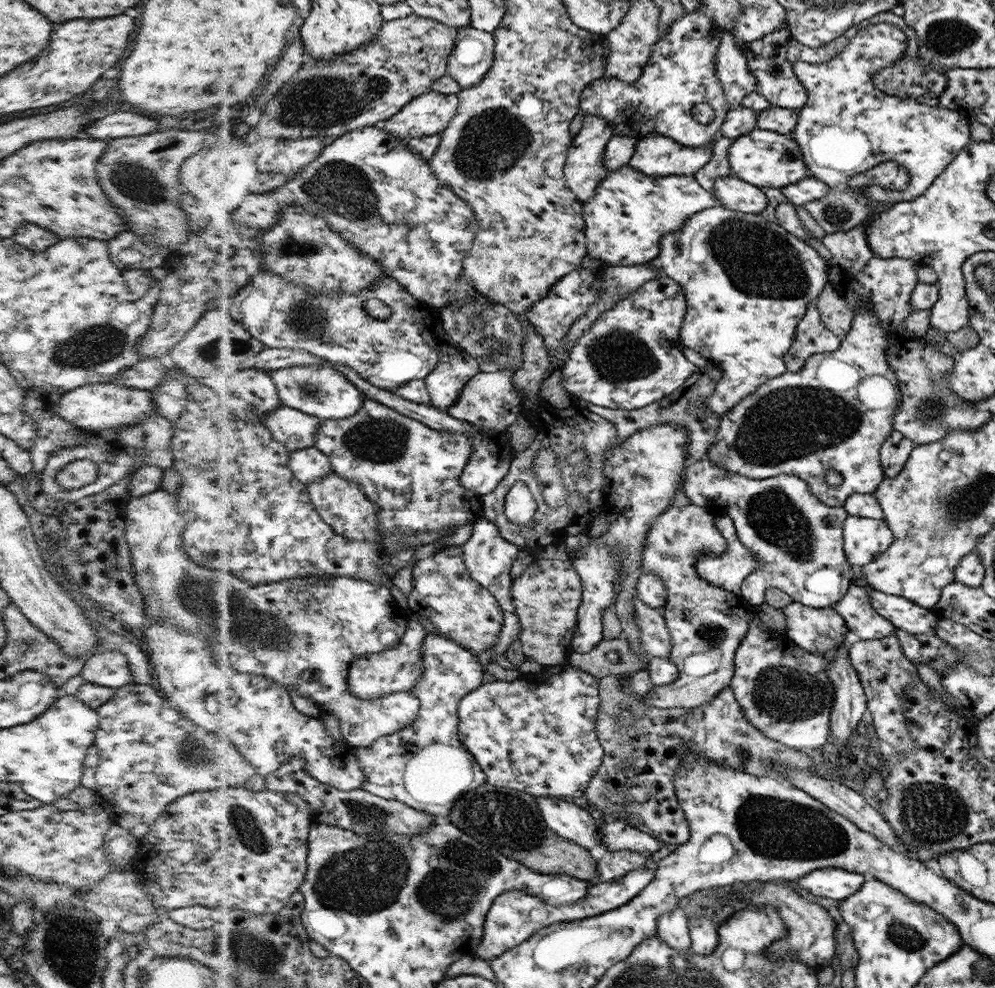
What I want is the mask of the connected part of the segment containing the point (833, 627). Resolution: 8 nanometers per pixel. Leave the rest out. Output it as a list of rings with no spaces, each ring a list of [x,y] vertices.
[[[792,602],[782,610],[787,622],[786,635],[808,652],[827,653],[836,650],[844,643],[844,634],[850,631],[846,620],[833,607],[819,609]]]

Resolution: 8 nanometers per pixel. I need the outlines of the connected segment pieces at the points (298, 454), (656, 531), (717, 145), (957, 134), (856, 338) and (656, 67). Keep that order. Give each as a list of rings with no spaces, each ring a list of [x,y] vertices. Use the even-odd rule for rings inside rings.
[[[318,447],[293,451],[291,467],[296,476],[308,485],[334,472],[331,457]]]
[[[690,504],[684,508],[671,506],[651,528],[647,535],[647,544],[643,547],[642,574],[658,575],[667,587],[667,603],[662,607],[661,615],[669,628],[673,647],[668,659],[678,665],[680,676],[670,686],[653,687],[647,696],[647,706],[651,710],[672,708],[696,708],[701,704],[710,703],[719,692],[730,686],[735,676],[735,656],[738,652],[743,636],[750,631],[752,624],[763,630],[774,629],[762,623],[756,615],[757,605],[748,604],[741,595],[732,593],[728,589],[720,588],[699,576],[696,564],[702,555],[720,556],[727,550],[727,539],[715,524],[715,517],[706,509]]]
[[[723,136],[720,140],[712,143],[712,156],[709,161],[699,168],[693,175],[701,185],[713,194],[713,186],[718,177],[732,176],[729,165],[728,153],[734,138]]]
[[[884,22],[860,29],[841,54],[828,62],[812,64],[795,60],[792,64],[796,76],[808,92],[808,99],[805,106],[798,109],[800,120],[790,137],[800,145],[808,176],[824,181],[831,188],[825,197],[806,203],[805,207],[830,236],[853,231],[861,226],[866,221],[872,206],[885,204],[885,202],[895,204],[918,199],[930,188],[936,178],[947,170],[955,156],[972,142],[968,120],[958,112],[941,108],[934,94],[902,98],[890,96],[875,87],[873,81],[875,74],[899,61],[905,48],[906,34],[903,28],[898,29],[898,26]],[[889,160],[899,162],[907,170],[911,179],[904,190],[891,190],[886,186],[869,186],[864,188],[864,195],[856,196],[849,192],[849,180],[852,176],[870,171],[871,168]]]
[[[860,306],[858,310],[854,309],[851,332],[841,339],[838,351],[812,355],[802,372],[788,371],[768,380],[744,398],[732,412],[722,415],[715,444],[724,442],[726,448],[716,450],[716,446],[712,446],[706,456],[714,463],[722,462],[720,454],[728,452],[722,466],[754,480],[784,473],[802,477],[811,492],[828,507],[844,507],[846,500],[856,493],[873,494],[886,476],[879,452],[894,430],[901,394],[897,388],[897,378],[887,362],[887,332],[880,318],[872,313],[872,308]],[[831,468],[843,476],[839,485],[826,482],[826,471]]]
[[[686,12],[669,26],[670,32],[663,35],[653,44],[648,62],[643,66],[640,78],[633,83],[624,82],[619,78],[602,78],[595,80],[582,92],[582,107],[585,114],[601,116],[609,122],[613,134],[625,134],[638,138],[659,134],[675,140],[688,148],[702,148],[711,143],[716,130],[721,128],[727,112],[730,110],[723,84],[716,74],[715,58],[718,54],[722,29],[715,21],[703,12]],[[706,102],[715,110],[715,118],[709,125],[701,124],[692,117],[690,111],[694,105]]]

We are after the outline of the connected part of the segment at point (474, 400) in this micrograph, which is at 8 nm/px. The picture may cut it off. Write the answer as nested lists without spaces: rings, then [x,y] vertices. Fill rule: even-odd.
[[[518,367],[514,369],[499,371],[480,370],[467,384],[466,391],[459,398],[459,403],[447,411],[460,420],[465,420],[481,430],[505,430],[509,425],[516,422],[519,414],[525,409],[521,402],[521,392],[513,384],[512,376],[516,374]]]

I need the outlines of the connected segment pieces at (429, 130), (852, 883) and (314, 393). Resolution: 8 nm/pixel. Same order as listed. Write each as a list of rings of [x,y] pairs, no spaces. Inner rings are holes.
[[[432,90],[413,100],[382,126],[389,133],[407,140],[417,136],[443,135],[459,115],[460,105],[459,94]]]
[[[826,867],[809,872],[796,882],[814,896],[841,901],[854,895],[866,881],[864,881],[863,873],[848,872],[844,868]]]
[[[332,363],[322,366],[284,368],[271,373],[279,387],[284,405],[317,416],[324,421],[350,418],[361,411],[368,399],[362,389],[340,373],[340,370],[334,368]]]

